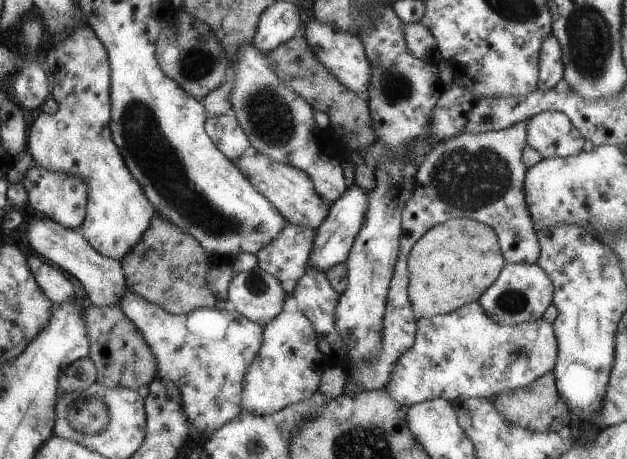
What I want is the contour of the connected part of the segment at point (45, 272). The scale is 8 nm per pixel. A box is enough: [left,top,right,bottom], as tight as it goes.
[27,256,75,305]

